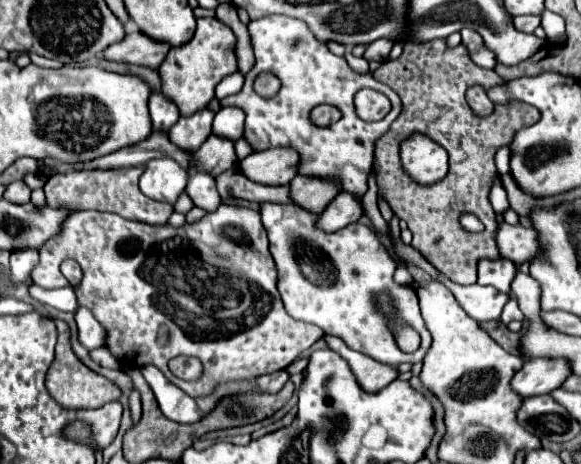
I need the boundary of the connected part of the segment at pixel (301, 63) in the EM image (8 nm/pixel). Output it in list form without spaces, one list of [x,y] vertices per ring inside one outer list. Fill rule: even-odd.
[[[265,16],[259,20],[249,22],[249,36],[251,36],[251,46],[255,52],[255,66],[251,68],[249,74],[245,74],[245,84],[241,88],[241,92],[227,96],[221,100],[221,106],[239,106],[245,110],[247,114],[247,124],[245,124],[245,134],[243,138],[253,146],[253,150],[261,150],[261,148],[293,148],[299,154],[299,166],[297,172],[303,176],[313,176],[313,178],[323,178],[323,180],[337,180],[341,186],[341,192],[349,192],[355,198],[363,198],[363,194],[367,192],[367,178],[371,174],[373,168],[373,144],[375,140],[387,132],[389,124],[395,120],[395,116],[401,112],[401,100],[399,96],[385,84],[377,82],[371,74],[355,74],[345,58],[335,56],[333,52],[329,52],[329,48],[325,44],[321,44],[319,40],[315,40],[315,36],[309,32],[309,28],[305,28],[305,24],[301,24],[301,20],[289,18],[289,16]],[[261,72],[273,72],[279,80],[281,80],[281,90],[277,92],[277,96],[273,96],[271,100],[267,98],[259,98],[253,92],[253,80],[257,74]],[[359,88],[373,88],[379,90],[381,94],[385,94],[391,102],[391,112],[379,120],[379,122],[365,122],[357,116],[355,106],[353,106],[353,94],[359,91]],[[319,104],[333,104],[343,112],[343,118],[331,126],[317,126],[311,120],[311,110]]]

